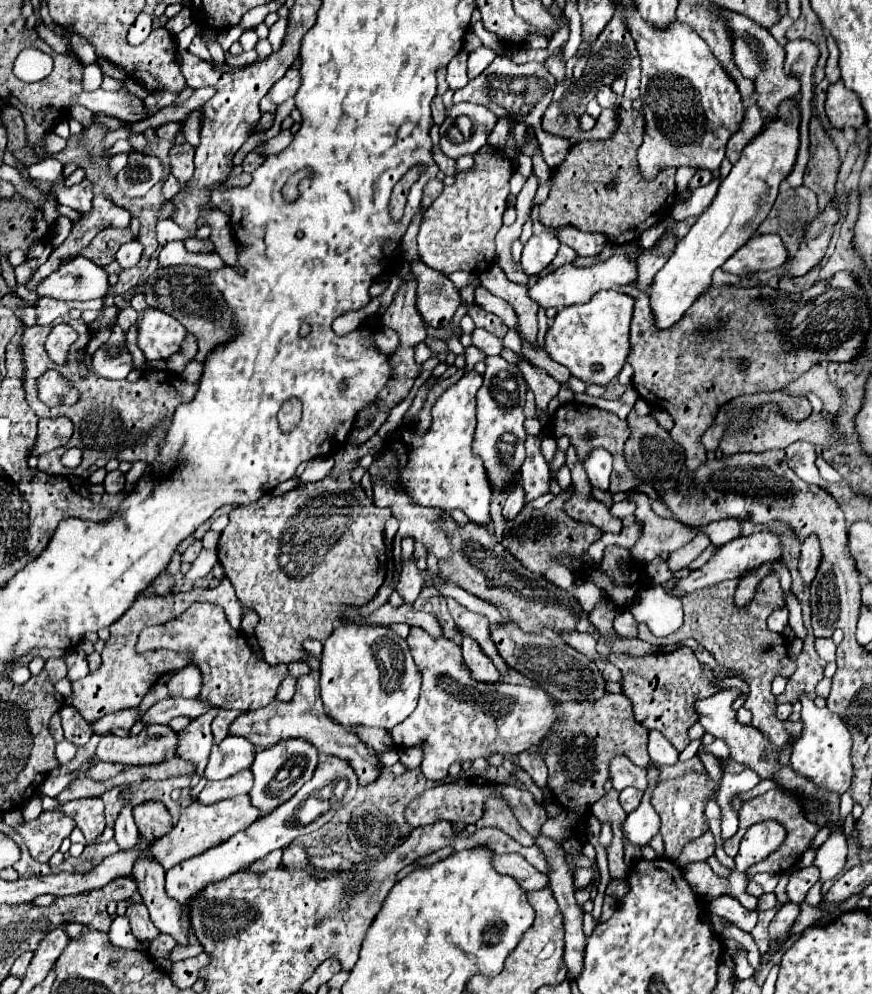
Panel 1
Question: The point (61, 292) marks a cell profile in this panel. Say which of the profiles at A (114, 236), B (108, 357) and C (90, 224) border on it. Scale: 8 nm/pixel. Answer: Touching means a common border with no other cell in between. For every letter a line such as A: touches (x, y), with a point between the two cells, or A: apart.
A: touches (91, 261)
B: apart
C: touches (55, 270)

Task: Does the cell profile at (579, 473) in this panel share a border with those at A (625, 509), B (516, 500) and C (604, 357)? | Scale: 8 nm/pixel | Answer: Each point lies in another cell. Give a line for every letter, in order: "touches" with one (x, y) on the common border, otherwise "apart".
A: touches (615, 516)
B: apart
C: apart

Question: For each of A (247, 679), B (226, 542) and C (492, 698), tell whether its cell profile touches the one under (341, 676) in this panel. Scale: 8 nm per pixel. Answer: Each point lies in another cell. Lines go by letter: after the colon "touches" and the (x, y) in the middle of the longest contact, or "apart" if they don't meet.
A: apart
B: touches (333, 629)
C: touches (420, 687)

